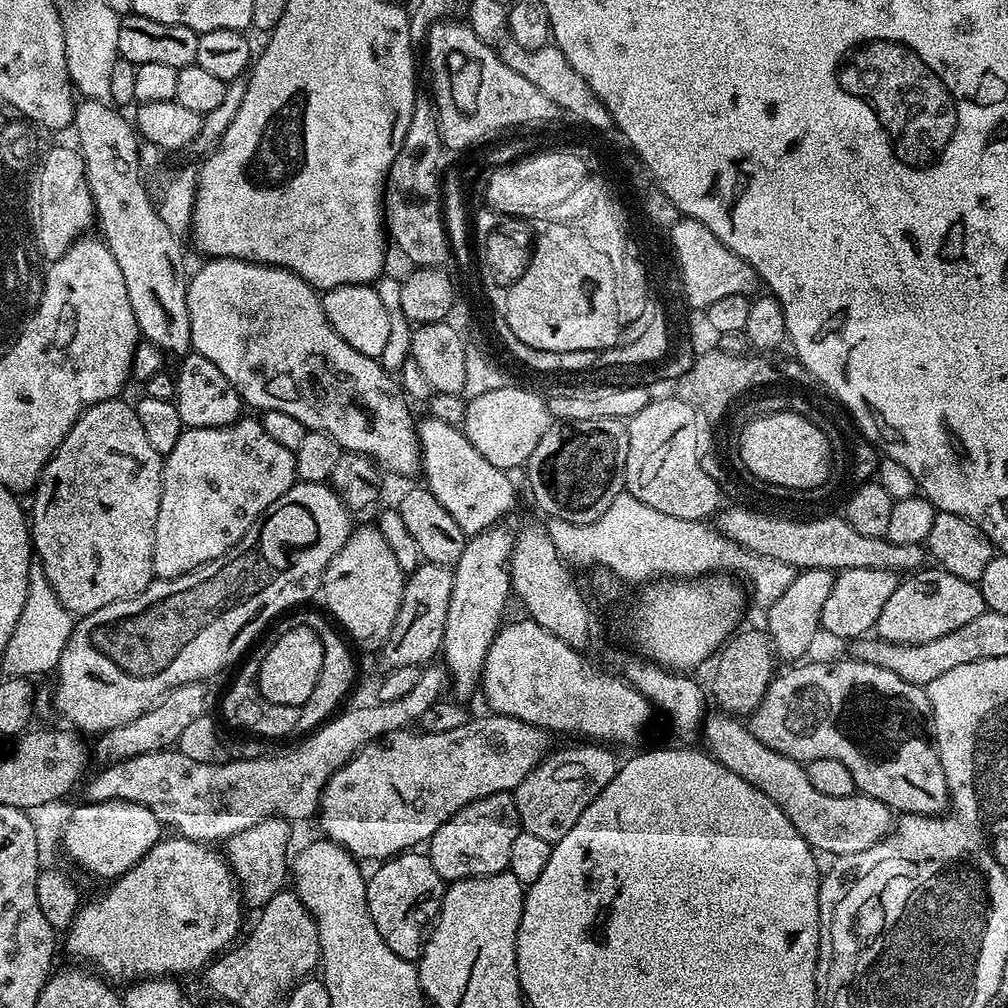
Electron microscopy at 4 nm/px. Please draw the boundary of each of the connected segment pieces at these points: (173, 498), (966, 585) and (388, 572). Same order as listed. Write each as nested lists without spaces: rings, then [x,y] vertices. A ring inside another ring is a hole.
[[[241,418],[221,428],[185,428],[174,450],[163,457],[164,485],[158,506],[158,518],[152,547],[152,574],[157,580],[173,580],[201,568],[206,562],[226,554],[250,530],[250,526],[286,490],[297,483],[296,454],[274,442],[259,419]]]
[[[925,566],[897,583],[894,594],[882,606],[882,614],[878,614],[874,632],[879,639],[895,644],[934,642],[934,638],[974,622],[985,610],[979,583],[958,578],[958,574],[950,574],[939,566]]]
[[[356,526],[342,550],[338,550],[326,566],[322,597],[325,606],[332,611],[331,619],[348,636],[352,635],[353,645],[380,650],[394,626],[394,618],[398,618],[405,579],[406,574],[398,566],[390,546],[386,546],[386,538],[379,527]]]

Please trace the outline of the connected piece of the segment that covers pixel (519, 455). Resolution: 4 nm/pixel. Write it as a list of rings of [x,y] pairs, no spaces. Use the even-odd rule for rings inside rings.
[[[509,386],[493,390],[469,399],[464,406],[464,437],[478,454],[482,454],[482,458],[486,458],[486,462],[494,462],[494,466],[505,470],[527,465],[530,454],[534,454],[534,446],[542,442],[542,434],[546,434],[549,427],[545,397],[535,396],[524,388]]]

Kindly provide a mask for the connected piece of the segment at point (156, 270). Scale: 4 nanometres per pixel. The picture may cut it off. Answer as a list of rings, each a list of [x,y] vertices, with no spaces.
[[[81,99],[75,105],[71,127],[76,128],[78,151],[84,160],[84,177],[90,186],[92,201],[96,207],[96,220],[99,235],[107,244],[110,254],[114,254],[114,262],[118,262],[118,270],[122,270],[122,282],[126,282],[126,298],[130,298],[130,310],[134,310],[134,318],[140,327],[140,335],[145,341],[153,343],[164,354],[180,352],[184,354],[192,348],[190,338],[190,314],[186,306],[189,273],[184,273],[184,248],[180,245],[181,237],[162,222],[157,205],[148,197],[144,189],[144,180],[140,177],[142,161],[140,158],[141,141],[138,133],[124,116],[119,116],[111,103],[103,100]]]

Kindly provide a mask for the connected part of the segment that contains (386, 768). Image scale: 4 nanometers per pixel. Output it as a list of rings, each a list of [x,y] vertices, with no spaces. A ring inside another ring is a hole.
[[[495,714],[487,715],[480,716],[477,720],[476,717],[469,719],[468,724],[466,726],[458,726],[458,730],[446,730],[445,732],[401,730],[399,732],[390,732],[387,736],[373,740],[372,743],[367,744],[361,752],[357,752],[356,755],[348,759],[326,782],[324,793],[320,795],[320,805],[318,807],[318,821],[320,820],[320,828],[324,831],[321,833],[327,839],[346,849],[351,856],[356,857],[357,861],[376,860],[375,862],[383,862],[391,857],[399,856],[402,852],[415,849],[417,846],[431,840],[433,834],[438,830],[438,826],[442,826],[442,822],[446,822],[454,813],[462,810],[470,802],[474,802],[478,798],[486,798],[490,794],[512,792],[520,785],[522,778],[526,778],[526,774],[530,774],[530,770],[534,770],[544,761],[545,756],[548,755],[550,749],[553,747],[553,737],[545,732],[544,729],[522,722],[518,718]]]

